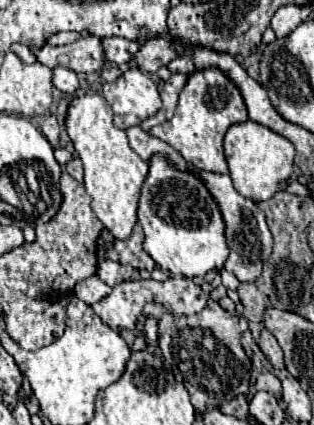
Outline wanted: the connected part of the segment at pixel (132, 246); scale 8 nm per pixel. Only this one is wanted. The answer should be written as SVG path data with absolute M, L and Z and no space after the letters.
M137 223L131 237L127 241L115 241L115 247L109 251L109 259L115 259L115 261L129 261L129 265L133 263L133 267L137 269L153 269L155 263L149 259L149 255L143 251L143 229L141 225Z

